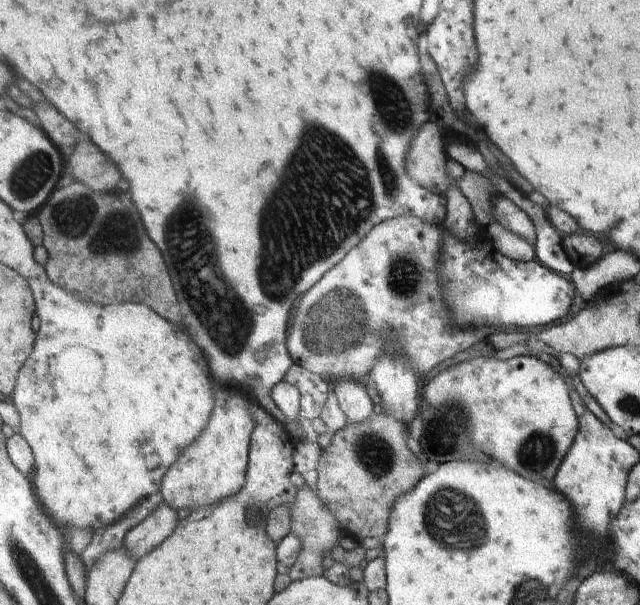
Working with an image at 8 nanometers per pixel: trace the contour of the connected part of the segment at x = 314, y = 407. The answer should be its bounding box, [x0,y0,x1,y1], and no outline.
[284,365,331,446]

